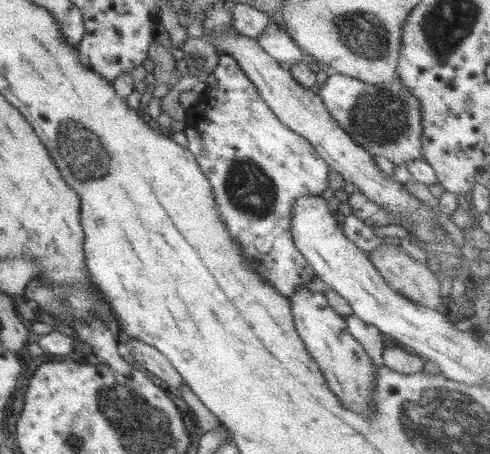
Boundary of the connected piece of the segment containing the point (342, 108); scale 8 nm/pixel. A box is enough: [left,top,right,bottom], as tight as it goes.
[319,72,423,167]

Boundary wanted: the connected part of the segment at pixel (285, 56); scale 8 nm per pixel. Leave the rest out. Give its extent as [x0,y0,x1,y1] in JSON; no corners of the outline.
[256,23,307,65]

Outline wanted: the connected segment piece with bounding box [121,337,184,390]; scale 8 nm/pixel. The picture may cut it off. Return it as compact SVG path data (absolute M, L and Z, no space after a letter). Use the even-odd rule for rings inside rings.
M128 337L121 343L121 348L124 352L131 354L132 358L141 364L144 370L153 374L155 379L163 380L168 384L168 387L182 389L183 378L157 348L141 340Z

